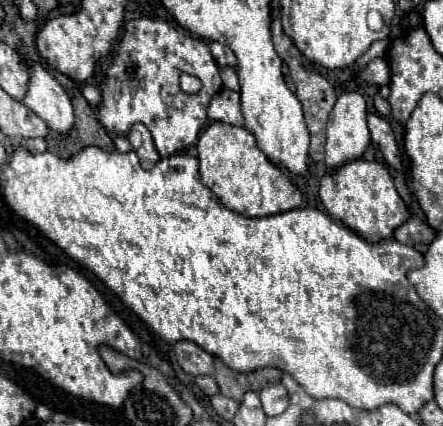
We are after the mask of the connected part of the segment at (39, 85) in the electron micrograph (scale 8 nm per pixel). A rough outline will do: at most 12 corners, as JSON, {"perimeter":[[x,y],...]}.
{"perimeter":[[29,67],[23,105],[49,129],[67,135],[75,123],[71,99],[43,69]]}

